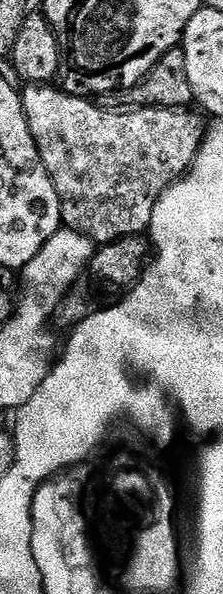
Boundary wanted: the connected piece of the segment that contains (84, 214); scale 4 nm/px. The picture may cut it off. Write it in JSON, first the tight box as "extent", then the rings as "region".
{"extent":[21,85,205,245],"region":[[[55,85],[24,86],[21,91],[21,98],[23,100],[23,112],[25,113],[25,117],[27,118],[27,121],[29,123],[29,133],[33,133],[33,141],[37,145],[41,161],[45,165],[45,169],[49,173],[49,177],[53,181],[53,185],[57,189],[57,197],[59,198],[61,213],[63,214],[62,226],[66,228],[66,230],[81,233],[83,236],[85,236],[86,239],[90,239],[92,244],[95,245],[112,243],[113,241],[117,241],[118,239],[133,237],[134,235],[142,236],[144,232],[146,232],[151,226],[151,214],[153,213],[153,209],[155,208],[156,201],[160,199],[162,195],[167,192],[167,190],[170,189],[172,183],[176,183],[178,179],[182,179],[183,176],[186,175],[188,171],[190,171],[191,166],[195,164],[195,158],[197,157],[197,153],[201,149],[201,145],[203,144],[203,140],[205,138],[205,123],[202,123],[202,121],[194,115],[194,110],[191,109],[172,109],[170,107],[140,107],[138,109],[132,109],[130,111],[103,111],[101,108],[99,108],[98,105],[92,102],[91,99],[78,99],[76,95],[70,95],[69,93],[65,93],[64,91],[60,91],[58,86]]]}

